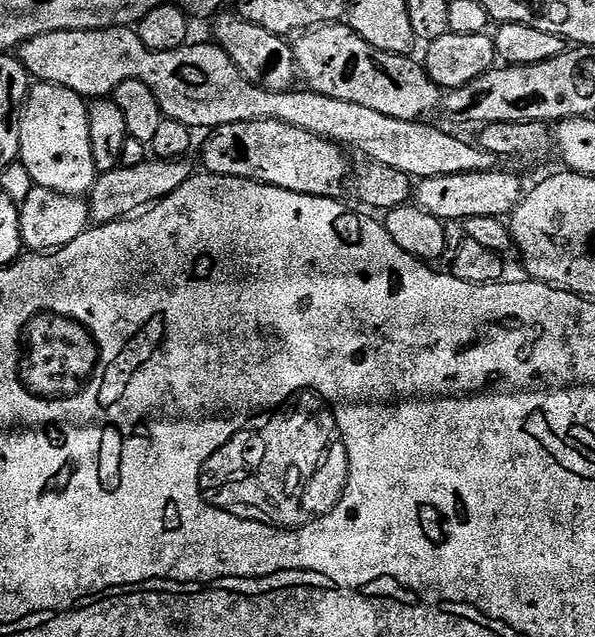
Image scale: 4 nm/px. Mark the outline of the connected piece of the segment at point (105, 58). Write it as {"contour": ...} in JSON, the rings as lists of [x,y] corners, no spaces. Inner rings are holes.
{"contour":[[[133,27],[68,29],[35,35],[22,41],[19,46],[19,60],[22,67],[29,72],[30,78],[46,85],[67,87],[86,99],[109,97],[119,87],[119,83],[139,79],[139,83],[147,83],[147,87],[151,87],[162,114],[168,120],[183,123],[191,131],[212,131],[221,125],[244,121],[278,121],[291,127],[299,127],[299,131],[319,135],[346,150],[354,149],[365,156],[366,162],[383,167],[395,167],[395,171],[403,171],[403,175],[422,181],[443,175],[482,173],[494,168],[499,161],[498,157],[483,151],[476,144],[468,145],[463,138],[456,137],[437,125],[428,125],[428,120],[425,119],[391,119],[391,115],[379,115],[379,111],[371,111],[371,107],[362,107],[360,103],[347,103],[347,99],[331,99],[331,95],[319,95],[308,87],[271,91],[253,85],[216,43],[199,46],[183,44],[175,51],[151,51],[139,39],[136,28]]]}

